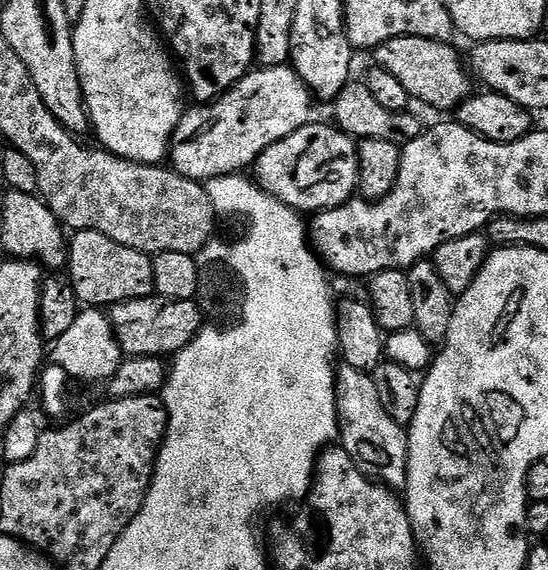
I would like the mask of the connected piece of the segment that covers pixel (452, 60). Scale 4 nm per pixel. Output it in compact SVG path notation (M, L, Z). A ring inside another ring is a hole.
M397 37L389 40L372 53L372 63L389 71L414 101L422 100L429 108L452 113L471 95L469 82L451 44L421 37Z

